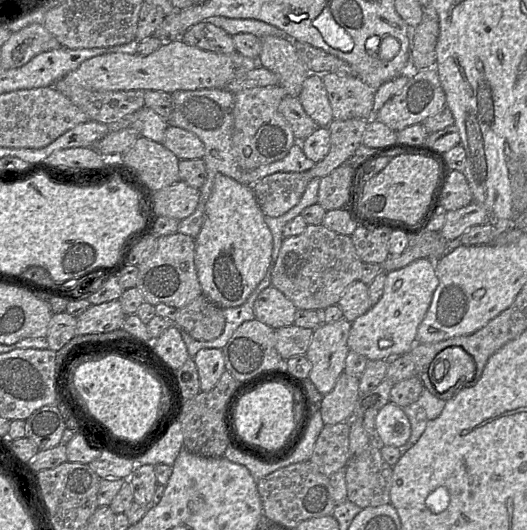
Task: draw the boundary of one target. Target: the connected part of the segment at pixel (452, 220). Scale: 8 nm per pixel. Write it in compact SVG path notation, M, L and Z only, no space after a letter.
M472 201L465 207L446 212L445 224L440 234L448 241L452 241L459 239L470 227L490 221L489 212L482 205Z

